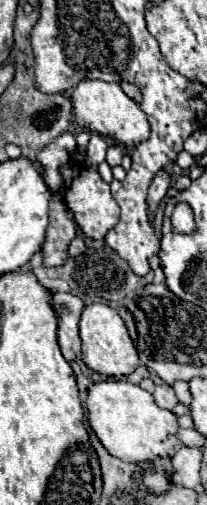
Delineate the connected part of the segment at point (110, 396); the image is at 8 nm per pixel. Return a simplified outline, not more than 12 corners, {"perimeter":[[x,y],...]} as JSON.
{"perimeter":[[127,381],[87,389],[87,419],[127,463],[173,455],[177,417]]}

